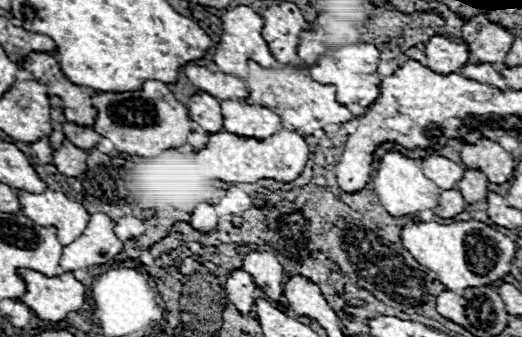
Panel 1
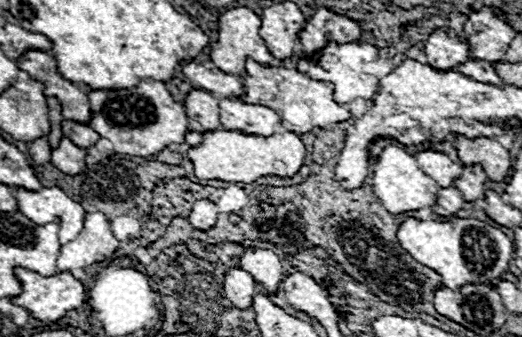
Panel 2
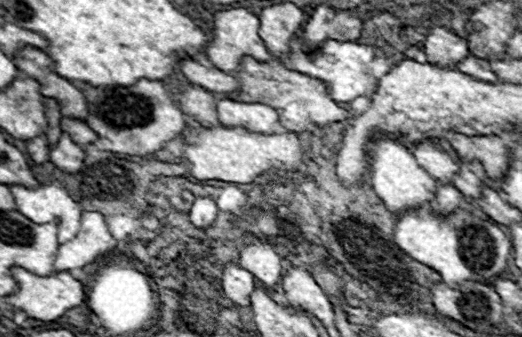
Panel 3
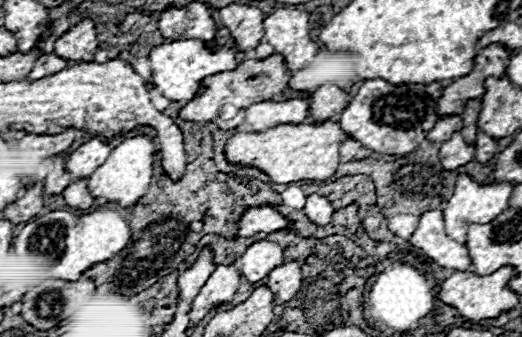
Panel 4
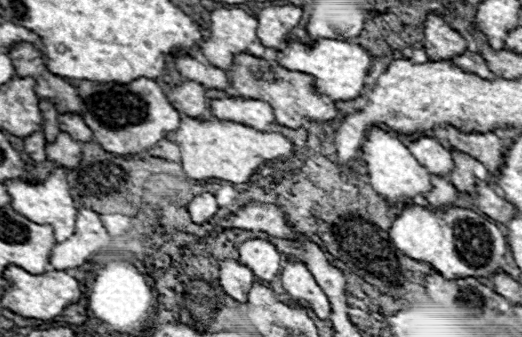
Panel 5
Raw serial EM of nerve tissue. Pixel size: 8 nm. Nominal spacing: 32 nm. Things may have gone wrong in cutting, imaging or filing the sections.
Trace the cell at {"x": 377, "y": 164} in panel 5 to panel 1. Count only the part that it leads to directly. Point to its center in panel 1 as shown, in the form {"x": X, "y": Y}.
{"x": 400, "y": 184}

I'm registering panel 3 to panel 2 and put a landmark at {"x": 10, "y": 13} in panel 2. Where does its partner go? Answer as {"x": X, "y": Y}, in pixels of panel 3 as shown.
{"x": 10, "y": 13}

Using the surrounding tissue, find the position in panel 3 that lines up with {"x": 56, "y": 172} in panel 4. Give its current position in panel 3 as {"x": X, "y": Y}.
{"x": 465, "y": 172}

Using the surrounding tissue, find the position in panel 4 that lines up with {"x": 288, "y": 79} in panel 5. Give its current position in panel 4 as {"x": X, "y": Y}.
{"x": 233, "y": 79}

